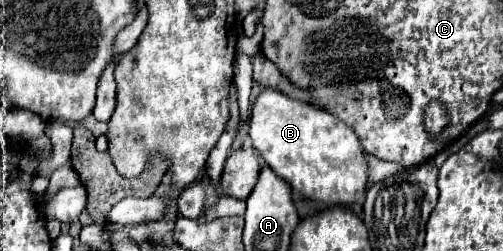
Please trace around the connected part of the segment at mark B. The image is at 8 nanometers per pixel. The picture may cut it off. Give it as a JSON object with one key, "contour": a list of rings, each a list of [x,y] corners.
{"contour":[[[264,90],[250,114],[250,138],[272,172],[290,184],[292,190],[302,192],[306,198],[324,204],[354,204],[358,192],[368,190],[368,154],[362,150],[358,136],[344,122],[330,112],[320,110],[302,100],[292,100],[276,90]]]}

